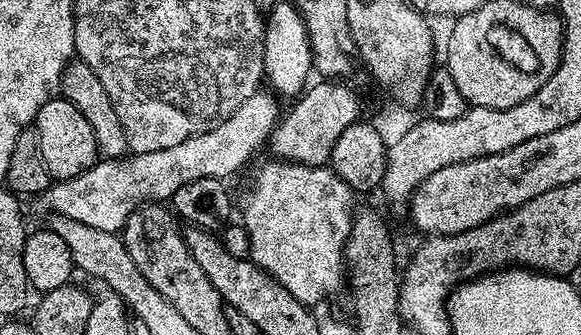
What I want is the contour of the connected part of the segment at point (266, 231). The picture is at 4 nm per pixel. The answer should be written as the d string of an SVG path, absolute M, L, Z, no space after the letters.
M270 158L258 168L250 193L242 200L240 223L250 239L250 255L255 266L262 268L300 303L313 306L325 296L334 296L348 276L343 252L349 238L355 193L330 167L291 164L289 160Z

